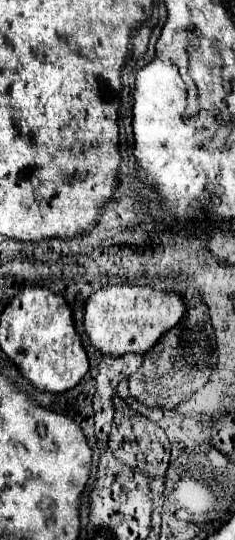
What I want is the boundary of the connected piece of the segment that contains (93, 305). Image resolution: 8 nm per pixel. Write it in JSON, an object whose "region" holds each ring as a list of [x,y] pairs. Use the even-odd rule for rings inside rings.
{"region":[[[106,285],[92,293],[86,301],[84,329],[90,343],[106,355],[146,353],[154,343],[170,331],[184,315],[186,303],[178,293],[164,293],[154,287],[130,287],[130,285]]]}

